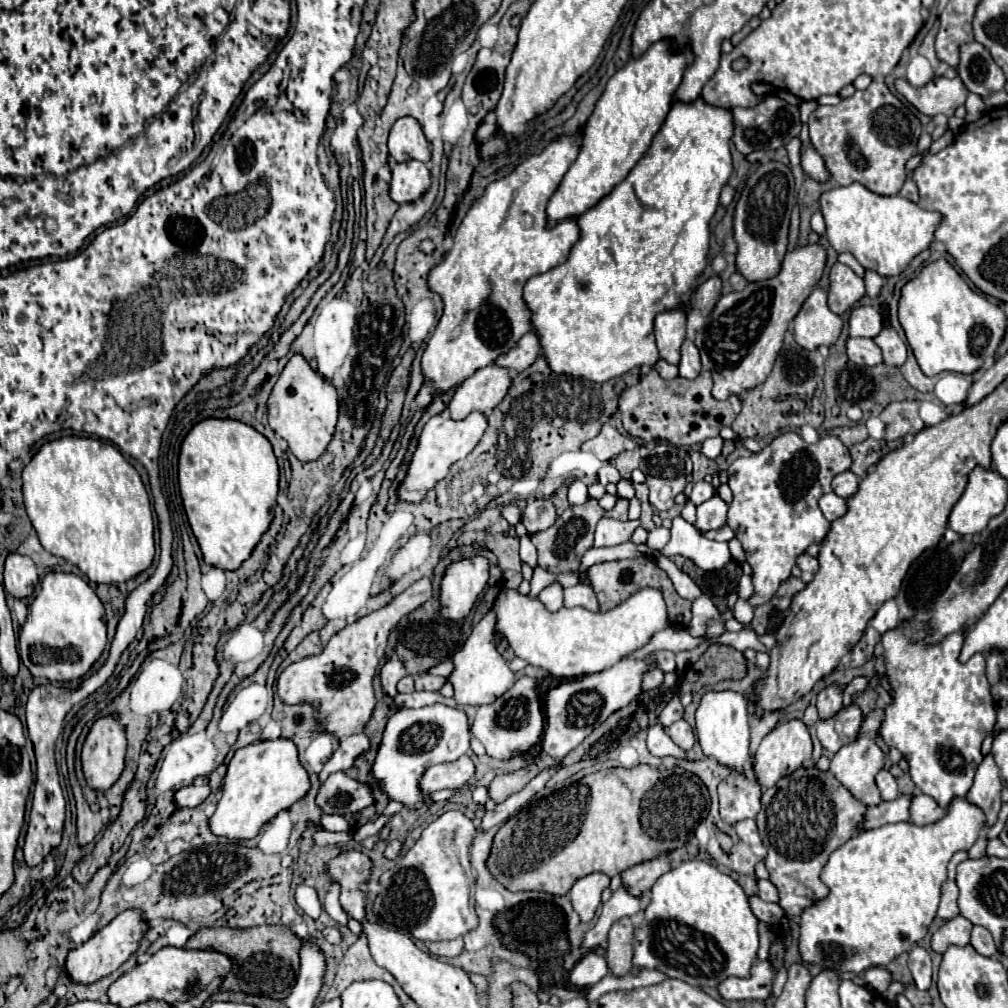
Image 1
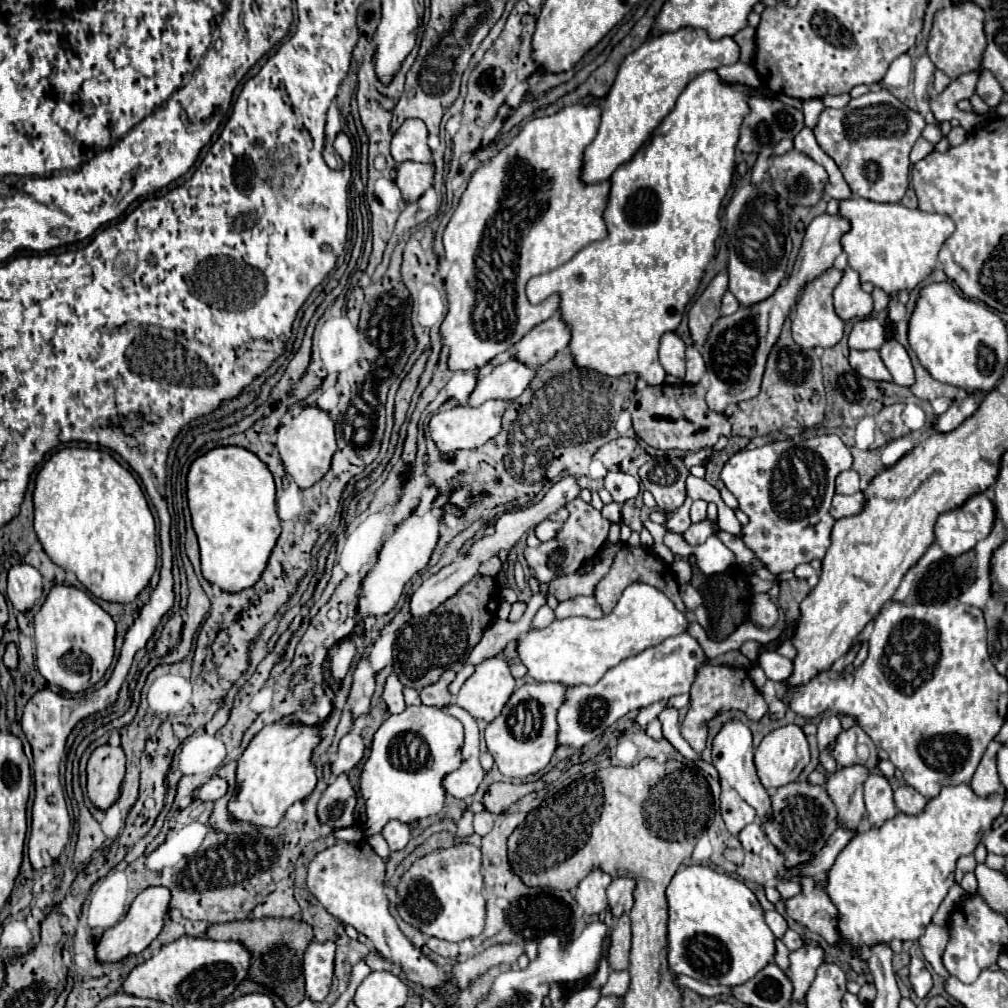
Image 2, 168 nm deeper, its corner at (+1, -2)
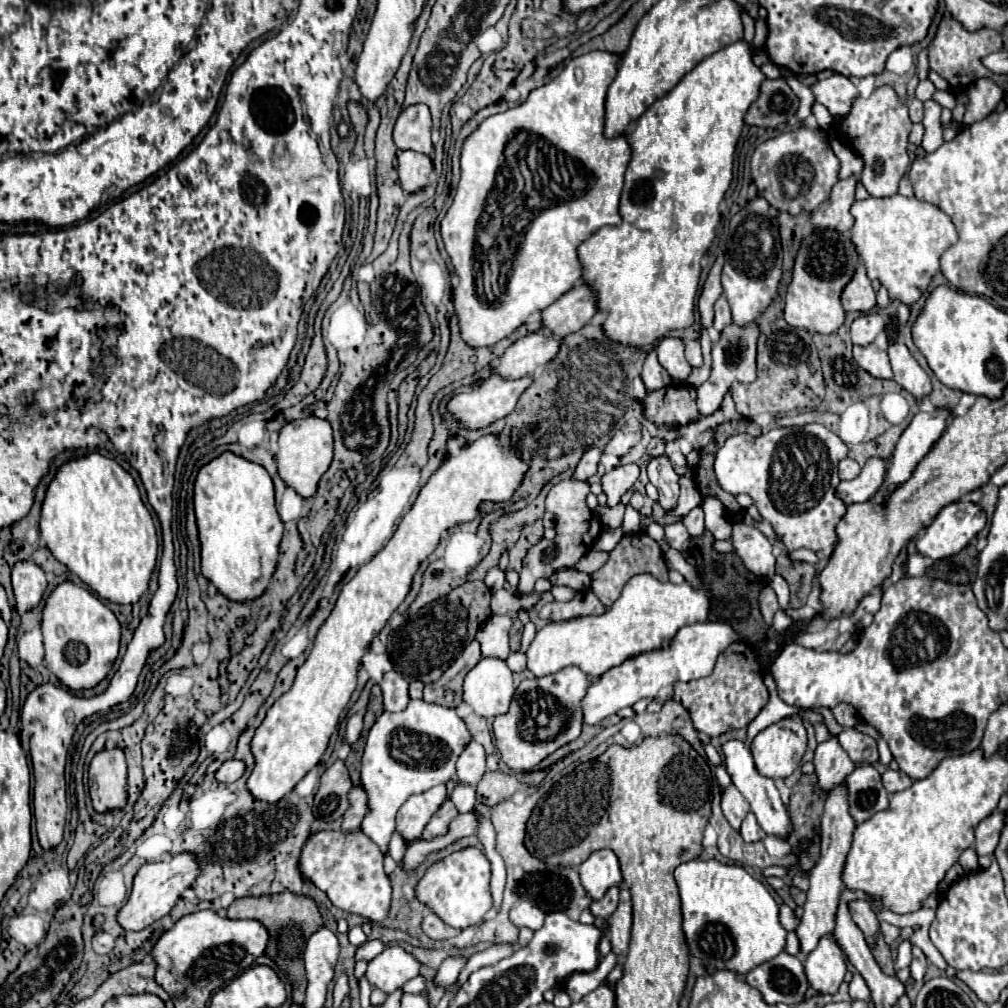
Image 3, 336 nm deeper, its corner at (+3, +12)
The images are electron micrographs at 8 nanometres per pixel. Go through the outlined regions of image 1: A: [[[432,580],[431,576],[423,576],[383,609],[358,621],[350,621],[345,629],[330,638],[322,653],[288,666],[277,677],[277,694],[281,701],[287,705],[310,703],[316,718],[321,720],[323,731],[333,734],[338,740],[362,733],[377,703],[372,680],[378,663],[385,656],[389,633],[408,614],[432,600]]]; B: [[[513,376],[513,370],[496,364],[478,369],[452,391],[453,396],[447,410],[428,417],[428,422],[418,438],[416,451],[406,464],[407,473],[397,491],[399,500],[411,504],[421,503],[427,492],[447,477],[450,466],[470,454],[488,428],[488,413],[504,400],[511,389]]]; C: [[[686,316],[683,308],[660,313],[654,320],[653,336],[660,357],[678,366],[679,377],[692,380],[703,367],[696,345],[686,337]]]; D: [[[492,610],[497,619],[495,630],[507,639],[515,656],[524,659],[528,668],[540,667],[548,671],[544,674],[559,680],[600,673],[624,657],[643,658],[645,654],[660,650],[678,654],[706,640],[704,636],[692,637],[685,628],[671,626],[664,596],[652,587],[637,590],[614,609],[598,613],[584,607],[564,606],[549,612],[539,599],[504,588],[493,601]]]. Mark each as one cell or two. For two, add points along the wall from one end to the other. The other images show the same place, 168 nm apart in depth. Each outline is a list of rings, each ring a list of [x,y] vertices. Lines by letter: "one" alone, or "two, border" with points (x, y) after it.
A: one
B: two, border (447, 409), (449, 416), (455, 419), (463, 418), (474, 410), (487, 414)
C: two, border (686, 339), (681, 344), (678, 365)
D: two, border (670, 626), (657, 632), (641, 648), (638, 648), (628, 656)

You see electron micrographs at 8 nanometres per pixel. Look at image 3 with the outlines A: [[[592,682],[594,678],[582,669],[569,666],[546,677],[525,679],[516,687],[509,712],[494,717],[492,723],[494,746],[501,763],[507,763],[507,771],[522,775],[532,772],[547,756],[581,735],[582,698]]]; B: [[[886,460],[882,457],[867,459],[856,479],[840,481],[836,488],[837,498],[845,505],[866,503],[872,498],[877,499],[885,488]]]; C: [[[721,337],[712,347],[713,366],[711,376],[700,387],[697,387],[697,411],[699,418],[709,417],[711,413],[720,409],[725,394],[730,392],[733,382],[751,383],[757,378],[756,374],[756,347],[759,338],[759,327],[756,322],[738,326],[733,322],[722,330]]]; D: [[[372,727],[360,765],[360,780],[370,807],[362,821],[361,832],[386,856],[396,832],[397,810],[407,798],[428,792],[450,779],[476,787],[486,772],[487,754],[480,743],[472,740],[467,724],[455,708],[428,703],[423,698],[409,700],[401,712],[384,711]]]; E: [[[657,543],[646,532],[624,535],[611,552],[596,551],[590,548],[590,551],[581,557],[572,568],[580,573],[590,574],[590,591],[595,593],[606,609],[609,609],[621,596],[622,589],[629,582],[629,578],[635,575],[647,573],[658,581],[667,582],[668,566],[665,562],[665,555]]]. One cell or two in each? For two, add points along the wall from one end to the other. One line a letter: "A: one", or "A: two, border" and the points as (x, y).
A: one
B: one
C: one
D: two, border (472, 740), (456, 760), (456, 778)
E: two, border (608, 553), (604, 563), (589, 573)

